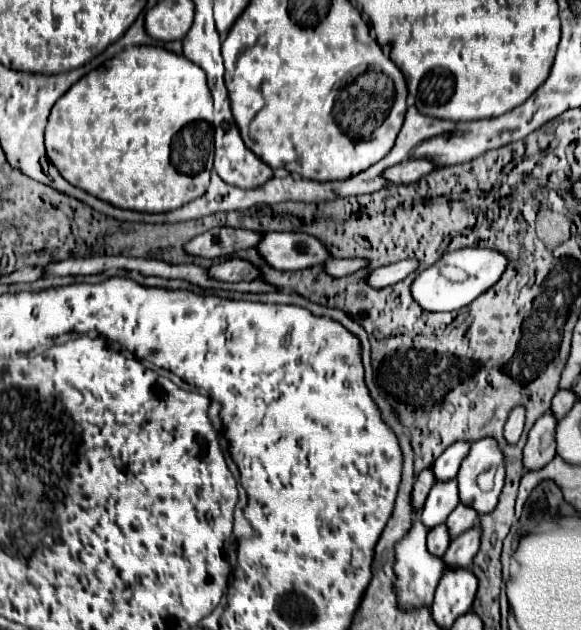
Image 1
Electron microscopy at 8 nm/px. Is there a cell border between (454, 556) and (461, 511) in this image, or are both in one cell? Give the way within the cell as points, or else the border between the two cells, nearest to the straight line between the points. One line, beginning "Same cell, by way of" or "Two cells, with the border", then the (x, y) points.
Two cells, with the border (450, 540), (456, 539), (461, 533), (465, 533), (465, 531), (476, 526)

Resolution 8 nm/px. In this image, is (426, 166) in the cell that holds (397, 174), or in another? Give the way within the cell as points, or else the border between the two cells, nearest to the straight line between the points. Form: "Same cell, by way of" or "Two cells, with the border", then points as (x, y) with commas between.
Same cell, by way of (420, 166)

